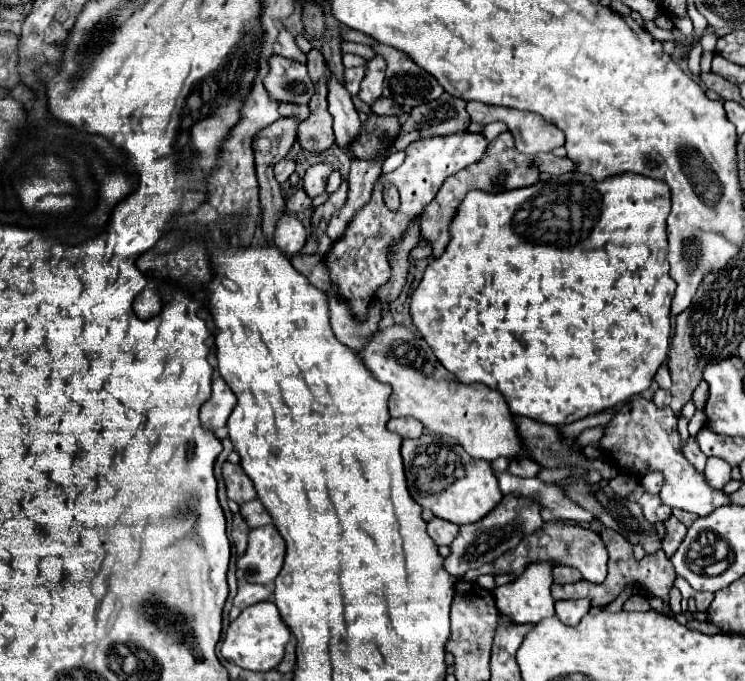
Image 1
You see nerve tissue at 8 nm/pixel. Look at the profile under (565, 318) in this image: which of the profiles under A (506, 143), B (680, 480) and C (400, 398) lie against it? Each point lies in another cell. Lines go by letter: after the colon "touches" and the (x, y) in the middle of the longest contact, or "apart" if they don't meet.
A: touches (465, 196)
B: touches (626, 401)
C: touches (460, 380)

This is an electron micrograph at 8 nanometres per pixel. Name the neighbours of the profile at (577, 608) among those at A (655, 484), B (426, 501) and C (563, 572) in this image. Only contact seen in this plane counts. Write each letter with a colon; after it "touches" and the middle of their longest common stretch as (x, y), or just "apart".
A: apart
B: apart
C: apart

